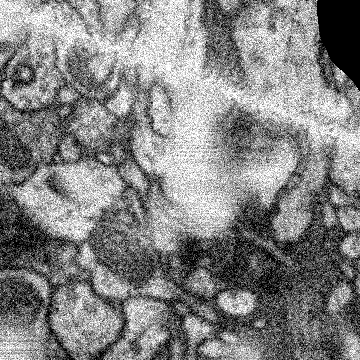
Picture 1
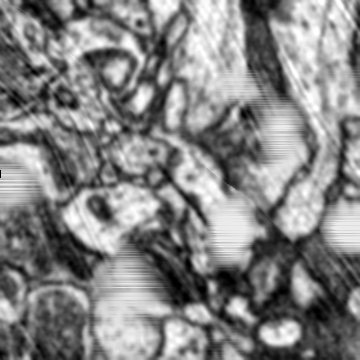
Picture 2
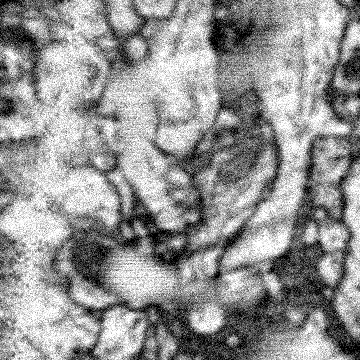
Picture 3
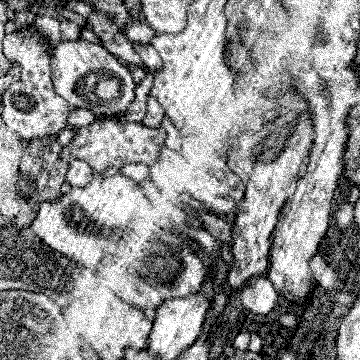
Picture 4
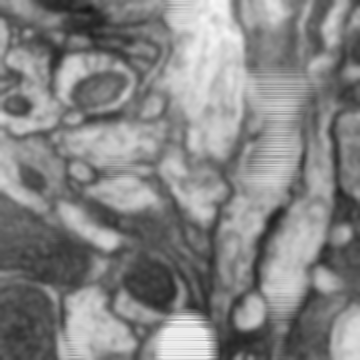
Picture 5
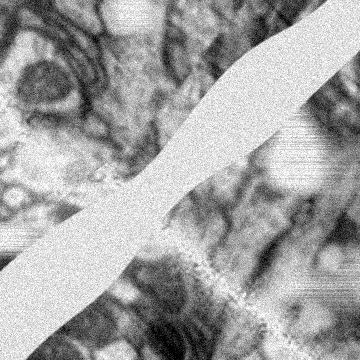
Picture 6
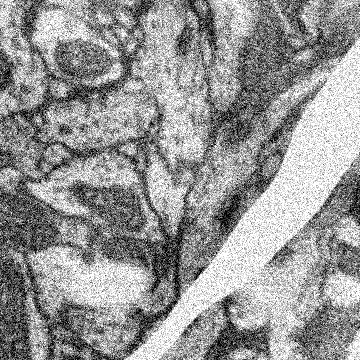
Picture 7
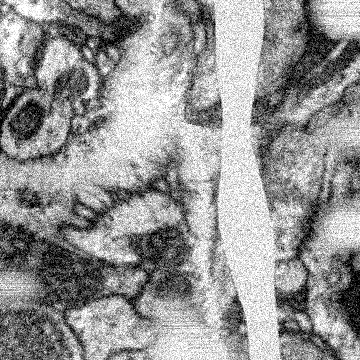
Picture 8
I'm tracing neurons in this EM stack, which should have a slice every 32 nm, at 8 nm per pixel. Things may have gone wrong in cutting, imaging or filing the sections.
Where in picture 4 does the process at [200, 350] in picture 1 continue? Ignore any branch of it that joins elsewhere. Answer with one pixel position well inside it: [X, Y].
[241, 340]

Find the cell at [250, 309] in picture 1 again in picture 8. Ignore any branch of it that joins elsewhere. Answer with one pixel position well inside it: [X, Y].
[290, 278]

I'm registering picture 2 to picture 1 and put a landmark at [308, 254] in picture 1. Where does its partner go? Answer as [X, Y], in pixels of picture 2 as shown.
[321, 247]

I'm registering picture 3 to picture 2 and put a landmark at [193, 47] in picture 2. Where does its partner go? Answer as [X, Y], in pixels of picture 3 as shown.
[158, 73]

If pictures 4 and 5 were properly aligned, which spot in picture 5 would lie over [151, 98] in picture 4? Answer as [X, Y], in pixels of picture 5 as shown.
[154, 89]

